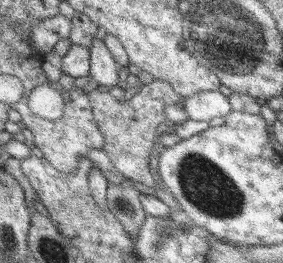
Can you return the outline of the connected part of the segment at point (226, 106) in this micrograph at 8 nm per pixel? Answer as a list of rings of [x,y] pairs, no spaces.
[[[223,89],[200,91],[185,98],[183,105],[188,118],[194,121],[209,122],[214,117],[226,117],[232,110],[228,92]]]

